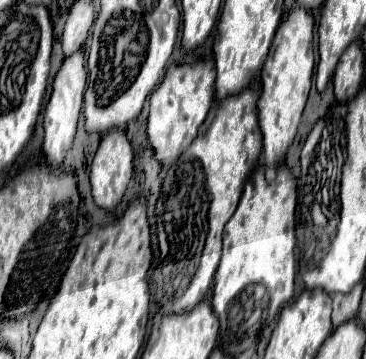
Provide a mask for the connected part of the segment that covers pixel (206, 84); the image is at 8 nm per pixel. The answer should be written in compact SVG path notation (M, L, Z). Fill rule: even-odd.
M213 61L171 65L159 87L151 93L147 135L149 145L155 151L155 157L163 163L163 167L175 163L177 157L183 153L183 149L195 139L197 129L205 121L205 115L213 101L213 81L215 81Z

